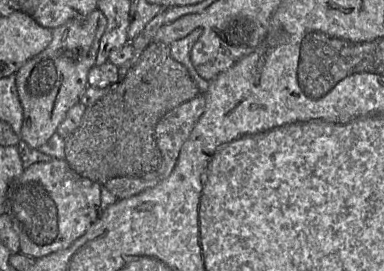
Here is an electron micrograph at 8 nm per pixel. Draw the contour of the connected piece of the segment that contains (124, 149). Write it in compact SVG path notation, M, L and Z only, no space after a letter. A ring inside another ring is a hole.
M152 41L129 73L95 104L86 107L80 125L65 140L65 161L78 175L100 185L117 177L146 177L148 181L159 184L166 175L158 172L161 168L161 153L155 140L155 127L167 112L199 94L199 89L187 69L172 58L169 45Z

